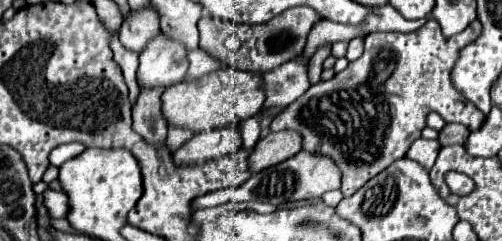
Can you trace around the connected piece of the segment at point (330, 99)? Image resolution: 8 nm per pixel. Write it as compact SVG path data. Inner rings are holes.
M430 18L420 30L410 32L410 34L402 34L402 32L376 32L376 34L370 34L370 36L364 40L364 52L362 52L362 56L360 56L358 60L350 62L350 64L346 66L346 70L342 70L340 74L336 74L332 80L322 82L322 84L318 82L318 84L310 86L310 88L308 88L298 100L294 100L288 108L284 108L284 110L272 120L270 130L274 130L274 132L276 132L276 130L296 130L296 132L300 132L302 138L304 138L304 150L314 152L314 154L326 154L326 156L330 156L330 158L338 164L338 168L342 170L342 188L340 188L342 194L344 194L344 196L352 196L352 194L354 194L358 188L362 188L362 184L366 184L372 176L376 176L378 172L386 170L386 168L388 168L392 162L396 162L398 158L406 156L411 144L421 137L421 132L425 128L425 118L430 112L438 112L446 122L460 122L460 124L468 126L470 130L478 130L478 128L482 126L482 122L484 122L484 114L480 114L478 110L474 110L474 104L472 104L470 100L466 100L464 96L460 96L460 92L454 88L452 78L450 78L452 68L454 68L454 64L456 64L456 60L458 60L460 50L462 50L464 46L468 46L470 42L474 42L474 40L480 36L480 32L482 32L482 24L476 20L476 22L472 22L462 34L452 36L452 38L446 40L446 38L442 38L440 24L438 24L434 18ZM384 120L386 120L386 126L388 126L388 128L385 130L382 144L382 124L384 124Z

